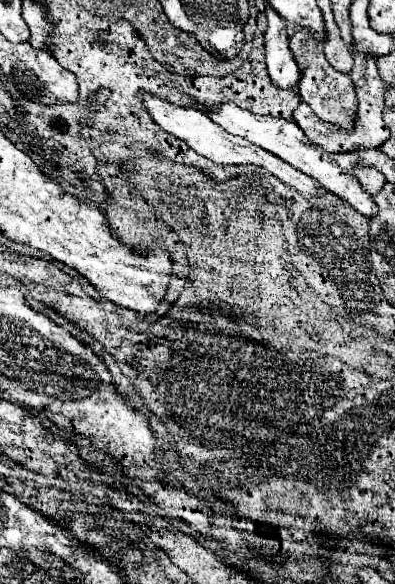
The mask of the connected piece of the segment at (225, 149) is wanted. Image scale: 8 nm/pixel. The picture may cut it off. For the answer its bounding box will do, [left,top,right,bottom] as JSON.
[143,94,317,196]

